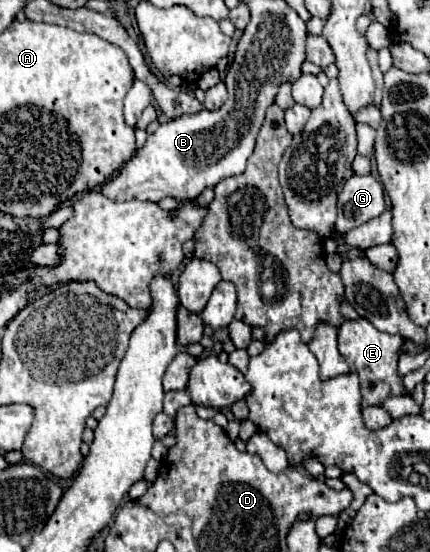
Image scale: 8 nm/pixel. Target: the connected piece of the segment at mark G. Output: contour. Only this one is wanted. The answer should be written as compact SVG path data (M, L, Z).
M352 175L338 193L336 231L346 235L350 229L368 223L386 209L384 187L374 175Z

